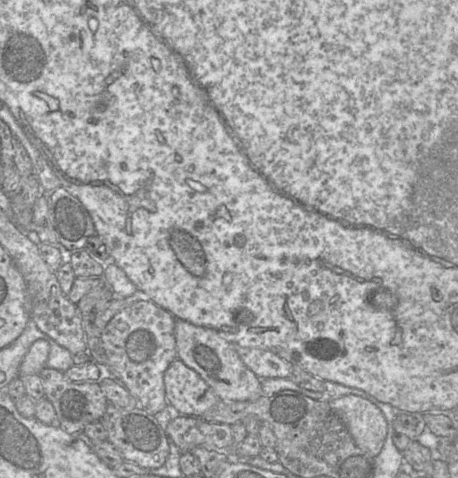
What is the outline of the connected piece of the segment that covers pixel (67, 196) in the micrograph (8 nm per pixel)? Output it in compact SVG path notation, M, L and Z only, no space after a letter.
M63 186L46 194L48 195L50 218L58 237L57 245L65 253L85 249L88 239L96 233L94 222L86 208L77 197L68 192Z

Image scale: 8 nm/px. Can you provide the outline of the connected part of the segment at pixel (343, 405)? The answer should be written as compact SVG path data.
M352 394L325 401L329 401L331 409L360 448L373 456L381 452L388 424L383 412L374 403Z

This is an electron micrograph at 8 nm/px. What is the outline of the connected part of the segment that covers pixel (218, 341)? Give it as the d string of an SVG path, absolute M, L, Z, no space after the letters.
M176 319L174 336L177 358L196 371L219 400L249 401L261 396L261 379L244 364L235 345L221 337L216 330Z

